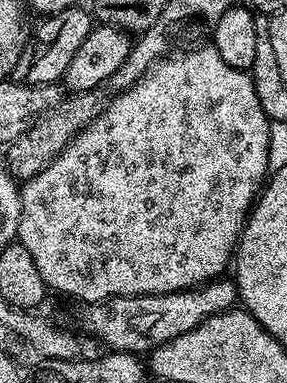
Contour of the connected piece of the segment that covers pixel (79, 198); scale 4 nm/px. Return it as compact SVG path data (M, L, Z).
M206 46L206 48L194 48L191 52L182 52L179 56L175 54L167 55L158 61L157 64L150 65L149 70L139 78L130 88L124 89L123 92L113 93L103 103L102 111L98 113L98 117L93 120L89 126L84 129L79 136L72 138L72 142L68 142L68 146L64 146L64 150L60 150L60 154L56 158L52 158L52 162L48 162L48 166L44 166L44 170L40 170L40 174L36 174L30 180L25 181L21 185L22 197L20 198L20 206L22 213L20 214L20 226L16 237L17 243L22 243L22 248L27 252L29 263L36 266L43 278L47 288L54 288L58 294L63 297L75 296L76 299L82 300L86 304L97 304L104 300L110 300L114 296L139 296L140 294L168 294L169 292L183 292L189 288L199 288L202 284L207 284L210 280L217 280L223 275L222 272L231 267L232 257L238 246L238 238L242 234L242 228L246 224L246 218L250 214L250 209L254 206L256 197L261 193L264 187L264 181L267 179L270 167L270 125L271 121L264 114L264 110L260 106L260 98L256 96L254 89L254 77L249 71L237 68L236 66L228 66L228 62L224 62L224 58L220 58L220 54L214 47Z

